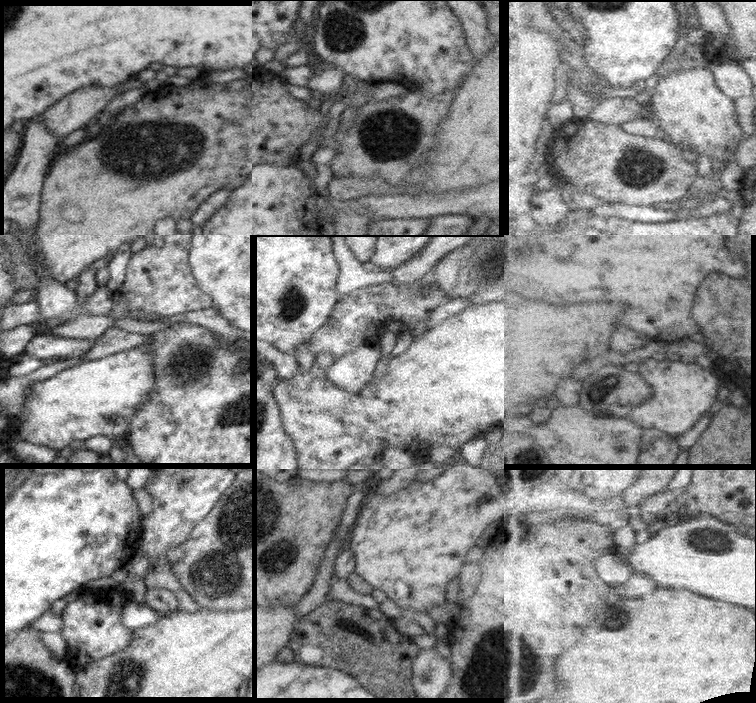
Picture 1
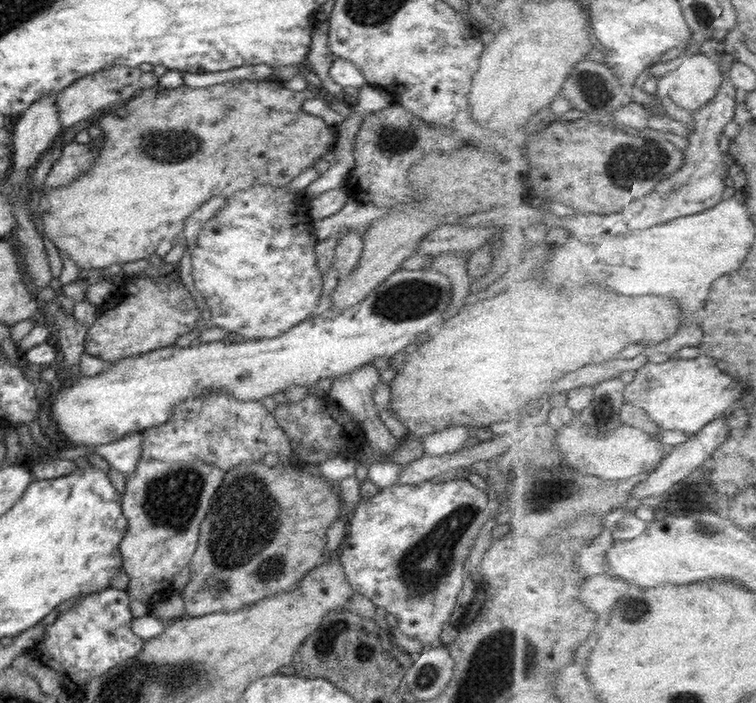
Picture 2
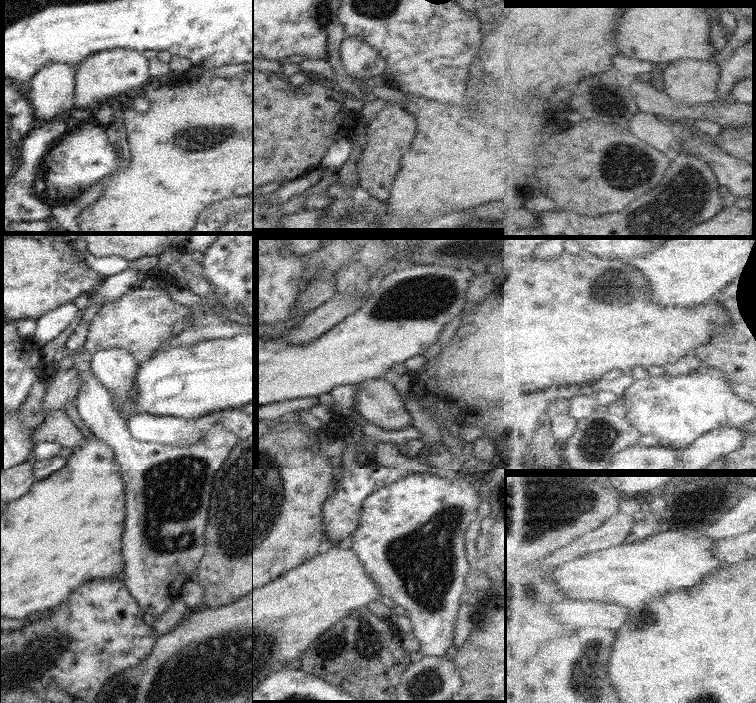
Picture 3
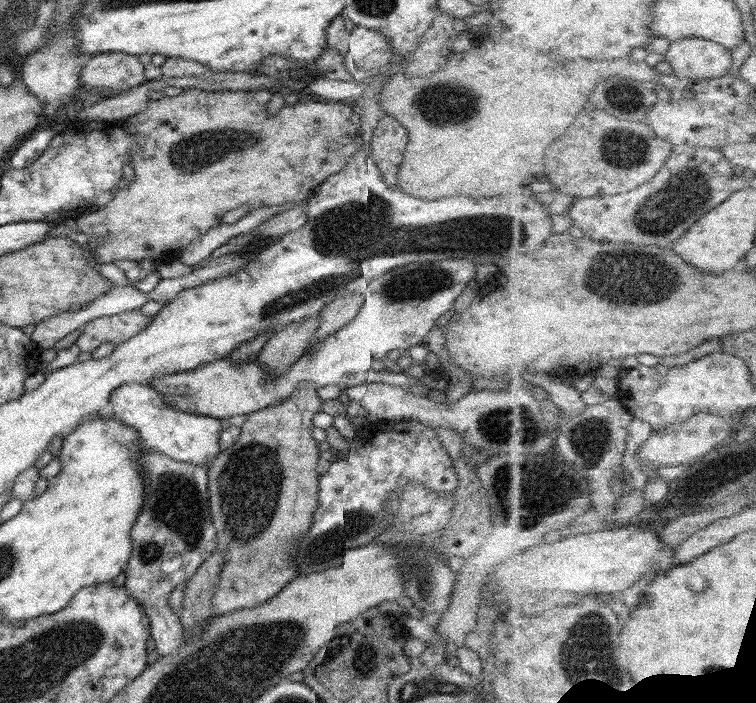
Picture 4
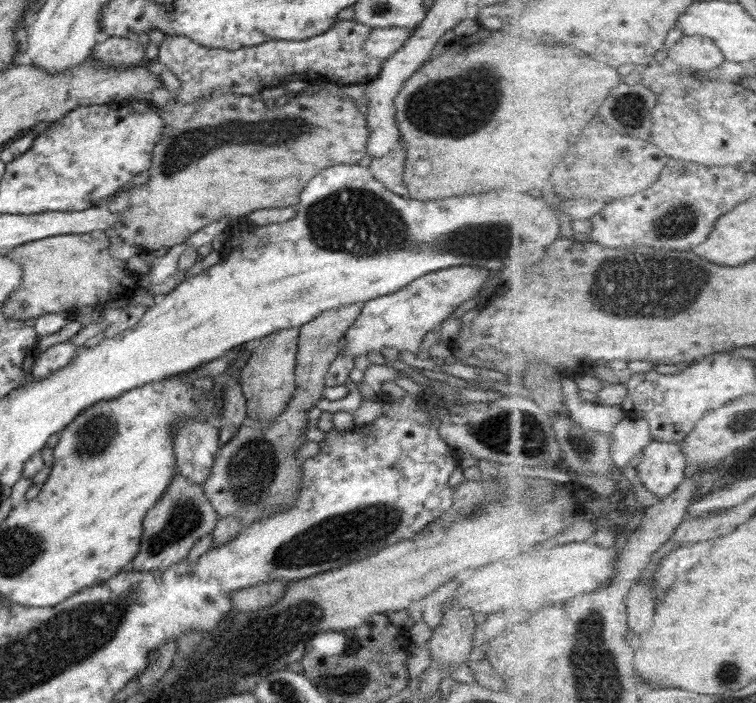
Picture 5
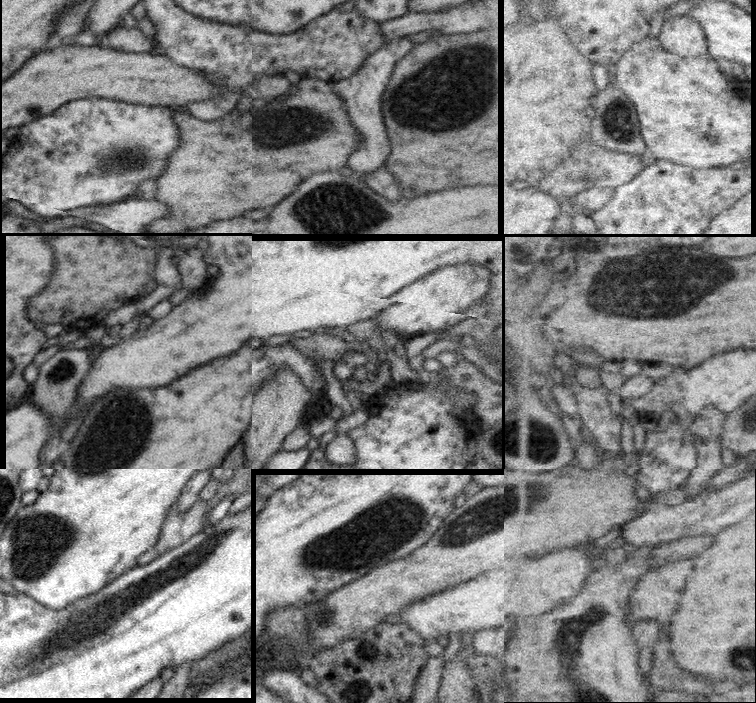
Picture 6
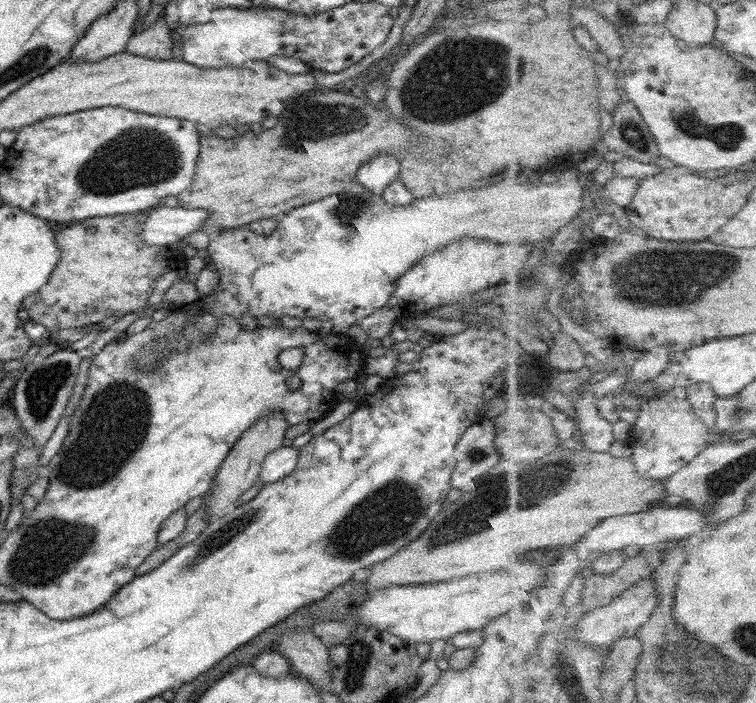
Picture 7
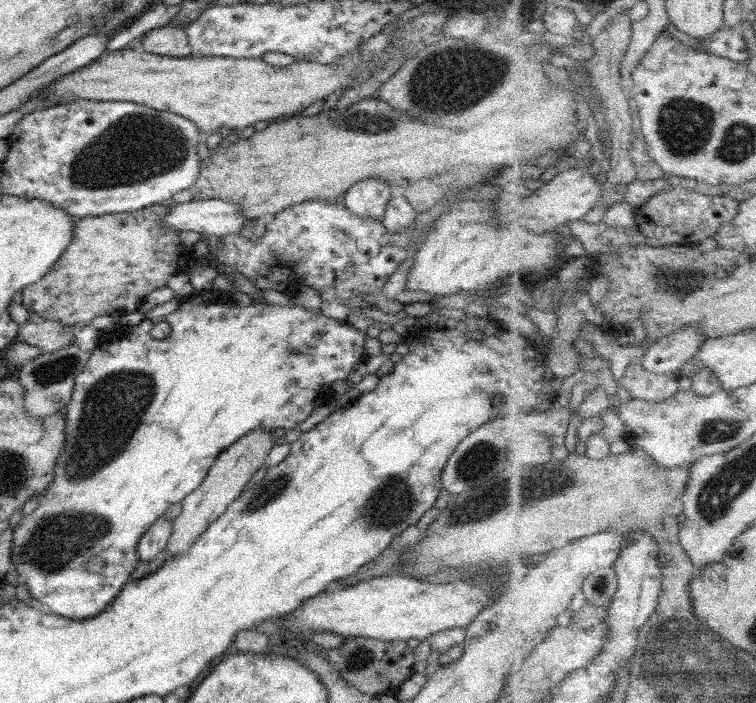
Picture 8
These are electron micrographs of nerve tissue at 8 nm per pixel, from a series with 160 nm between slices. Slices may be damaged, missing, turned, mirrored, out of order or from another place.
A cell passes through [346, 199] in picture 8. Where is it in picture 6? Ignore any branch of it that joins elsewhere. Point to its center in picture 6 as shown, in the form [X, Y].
[362, 93]

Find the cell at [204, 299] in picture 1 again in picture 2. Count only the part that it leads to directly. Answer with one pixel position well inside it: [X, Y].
[151, 310]

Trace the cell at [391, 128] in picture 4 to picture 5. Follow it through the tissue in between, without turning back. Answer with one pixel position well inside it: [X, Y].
[389, 170]

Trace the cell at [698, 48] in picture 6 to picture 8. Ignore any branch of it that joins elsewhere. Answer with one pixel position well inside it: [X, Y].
[695, 3]

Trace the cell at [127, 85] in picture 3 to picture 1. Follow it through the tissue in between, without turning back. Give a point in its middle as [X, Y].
[75, 112]

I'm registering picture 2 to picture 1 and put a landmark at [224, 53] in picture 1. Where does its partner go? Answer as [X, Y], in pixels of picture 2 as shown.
[218, 54]

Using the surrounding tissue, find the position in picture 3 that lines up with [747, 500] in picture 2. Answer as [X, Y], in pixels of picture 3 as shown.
[746, 514]

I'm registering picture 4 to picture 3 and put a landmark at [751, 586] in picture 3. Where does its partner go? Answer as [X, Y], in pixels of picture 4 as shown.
[749, 571]

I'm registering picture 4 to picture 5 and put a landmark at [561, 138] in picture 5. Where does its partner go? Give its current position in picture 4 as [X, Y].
[561, 131]

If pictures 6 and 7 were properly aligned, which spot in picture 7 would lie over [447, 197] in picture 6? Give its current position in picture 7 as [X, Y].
[459, 194]

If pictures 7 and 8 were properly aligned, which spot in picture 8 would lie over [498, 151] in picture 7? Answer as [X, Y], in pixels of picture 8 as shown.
[501, 156]

